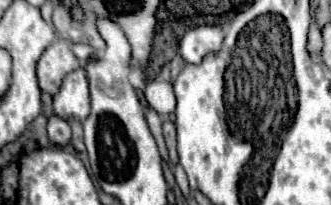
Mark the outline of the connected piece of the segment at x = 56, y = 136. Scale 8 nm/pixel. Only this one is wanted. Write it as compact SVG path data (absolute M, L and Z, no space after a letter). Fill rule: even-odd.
M52 114L48 118L48 138L58 146L70 144L70 124L68 124L68 120Z

